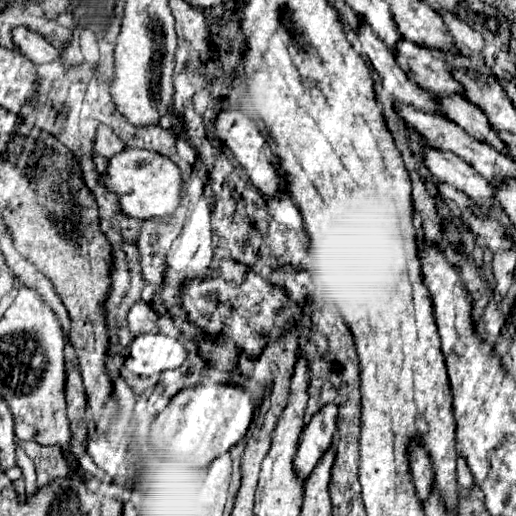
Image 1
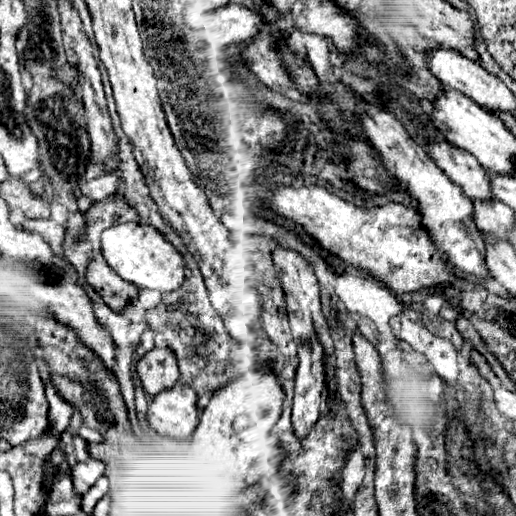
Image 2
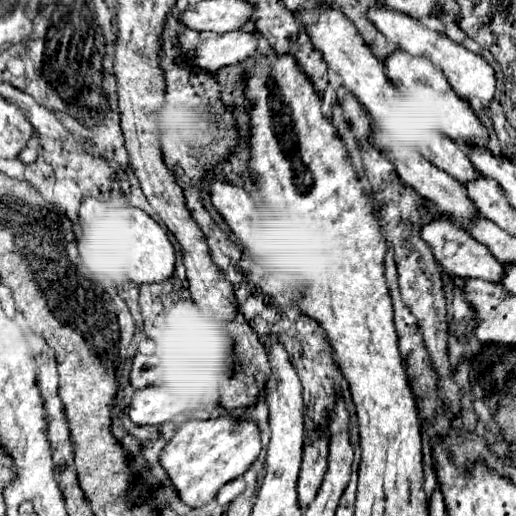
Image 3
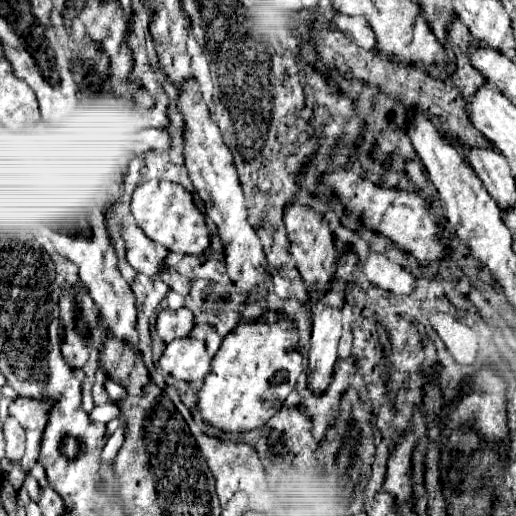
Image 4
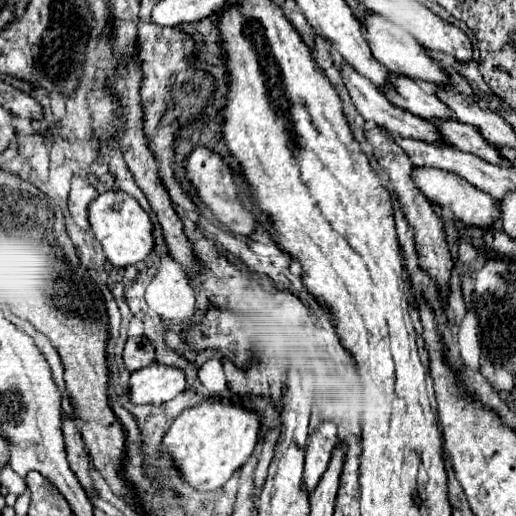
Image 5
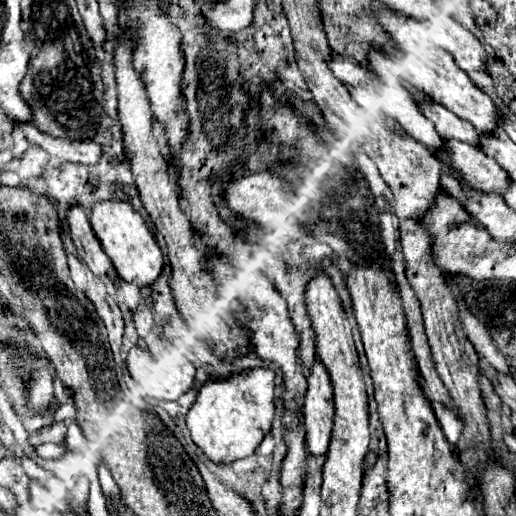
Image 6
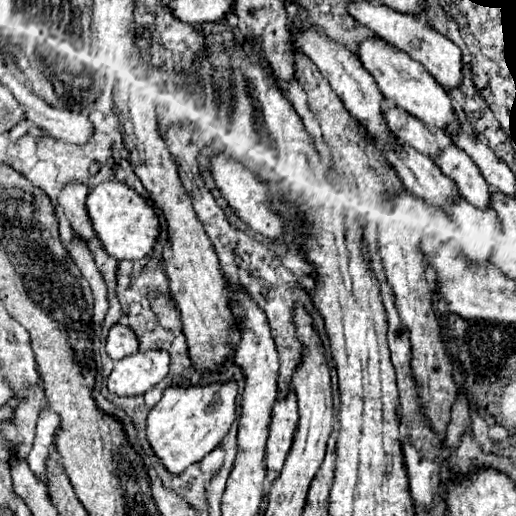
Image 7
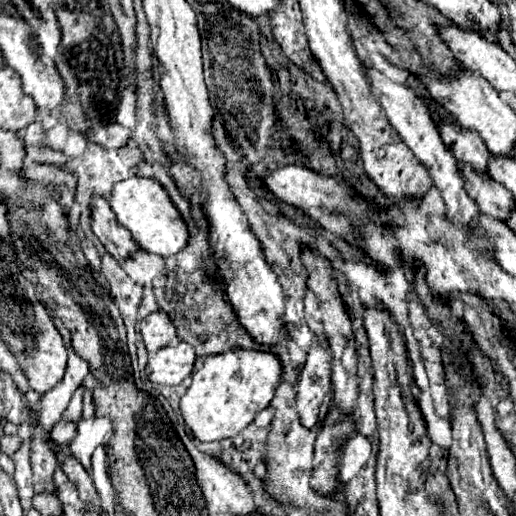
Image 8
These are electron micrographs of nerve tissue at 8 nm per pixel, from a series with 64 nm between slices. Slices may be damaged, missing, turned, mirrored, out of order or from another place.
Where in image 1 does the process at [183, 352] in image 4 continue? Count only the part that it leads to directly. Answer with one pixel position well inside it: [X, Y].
[147, 356]

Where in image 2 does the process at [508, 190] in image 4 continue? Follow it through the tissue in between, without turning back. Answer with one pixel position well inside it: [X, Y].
[462, 166]

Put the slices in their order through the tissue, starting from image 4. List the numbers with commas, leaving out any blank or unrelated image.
4, 2, 8, 6, 7, 3, 5, 1

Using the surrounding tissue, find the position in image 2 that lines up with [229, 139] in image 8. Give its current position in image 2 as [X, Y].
[203, 178]

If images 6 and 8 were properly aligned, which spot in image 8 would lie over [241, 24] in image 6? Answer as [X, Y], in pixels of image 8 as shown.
[252, 10]

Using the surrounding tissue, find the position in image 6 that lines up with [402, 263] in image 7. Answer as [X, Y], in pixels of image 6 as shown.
[420, 232]

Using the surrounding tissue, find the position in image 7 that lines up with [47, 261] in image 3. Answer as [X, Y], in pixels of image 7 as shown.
[21, 243]

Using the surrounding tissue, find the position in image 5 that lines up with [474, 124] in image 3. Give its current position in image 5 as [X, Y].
[460, 83]

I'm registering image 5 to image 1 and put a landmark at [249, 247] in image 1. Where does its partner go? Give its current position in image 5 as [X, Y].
[222, 281]

